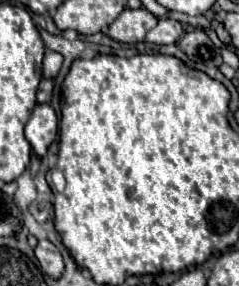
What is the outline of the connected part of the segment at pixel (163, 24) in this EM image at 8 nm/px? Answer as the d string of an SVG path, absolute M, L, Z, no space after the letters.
M159 20L153 30L147 32L145 42L151 44L175 44L183 34L183 26L177 20Z

